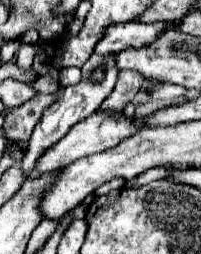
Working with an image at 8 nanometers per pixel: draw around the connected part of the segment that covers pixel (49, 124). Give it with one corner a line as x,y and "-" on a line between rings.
92,54
84,64
82,64
82,80
74,86
68,86
64,88
64,94
62,98
58,98
58,102
54,102
54,106
50,106
44,114
42,114
42,120
38,122
38,126
34,128
34,134
30,138
30,154
24,156
22,160
22,170
30,170
30,166
34,166
34,160
38,160
42,156
42,150
50,148
54,142
58,142
60,138
64,138
68,134
68,130
88,118
90,114
96,112
96,108
104,102
104,98
114,90
114,84
116,84
116,78
118,78
118,66
116,66
116,60
114,60
114,54
106,54
106,56
100,56
100,54

